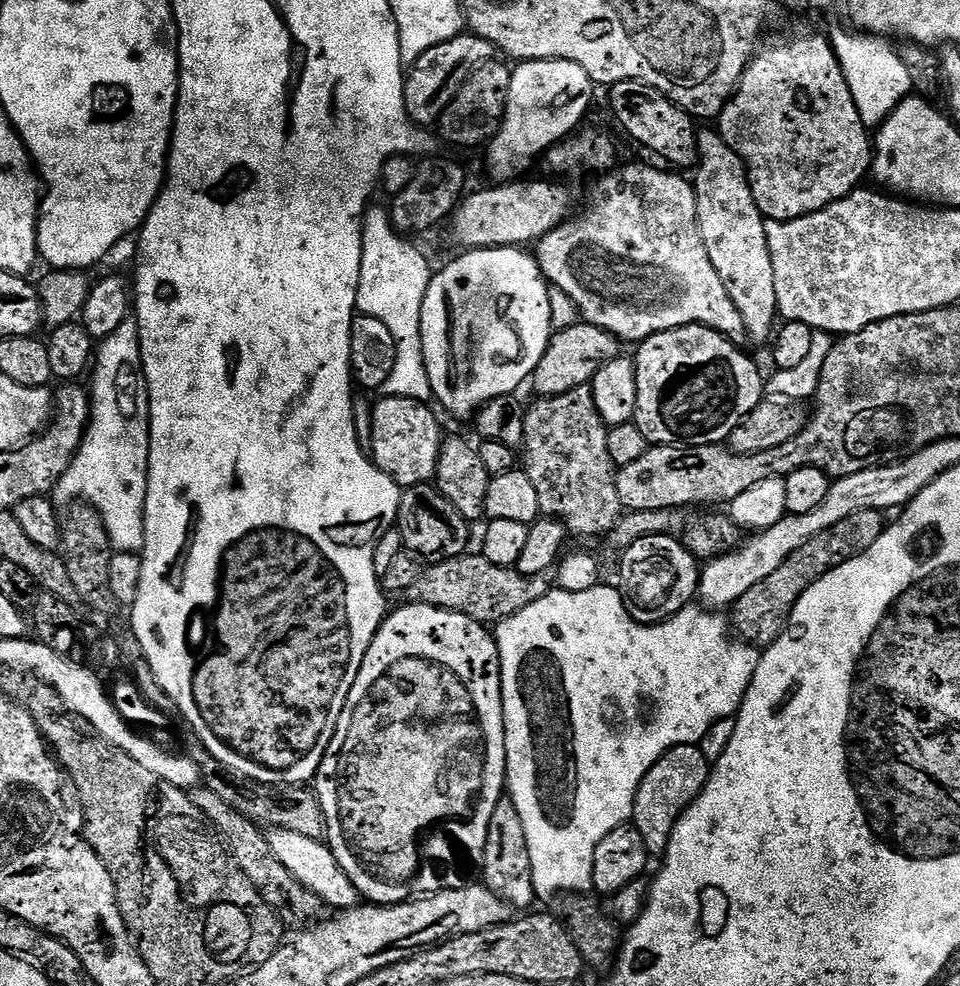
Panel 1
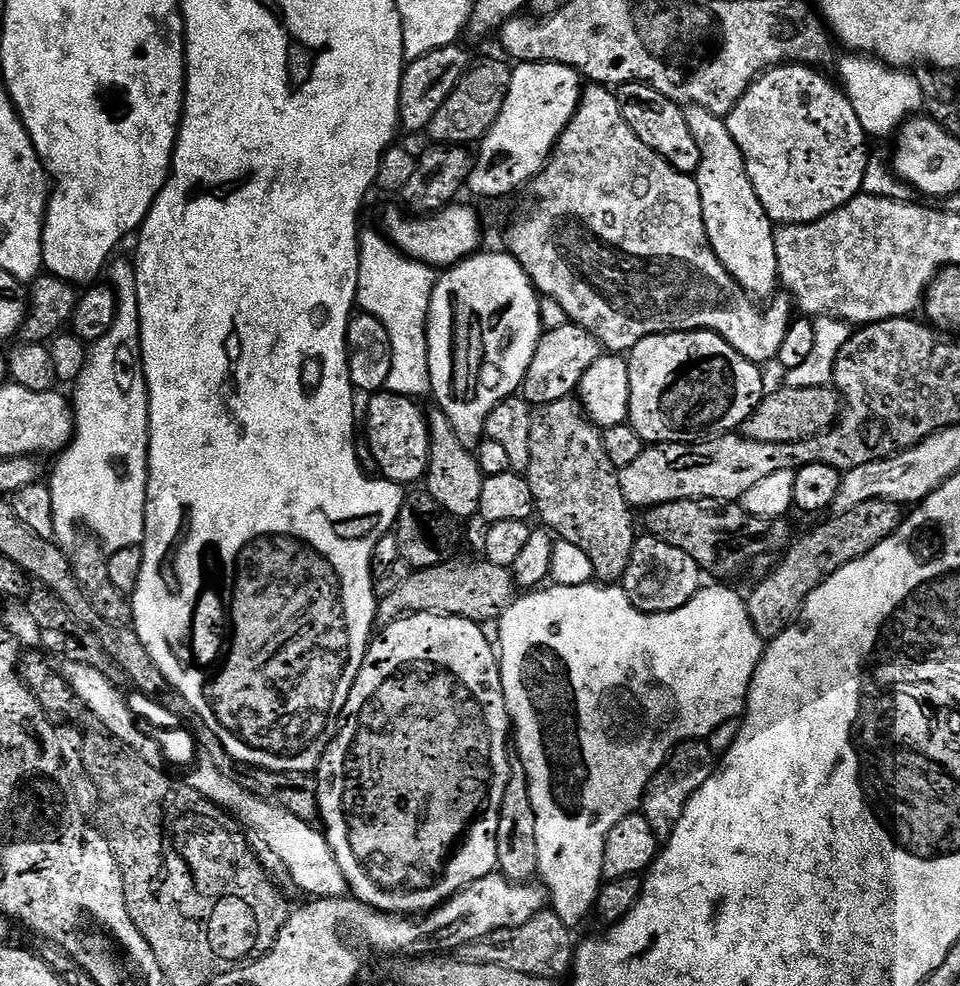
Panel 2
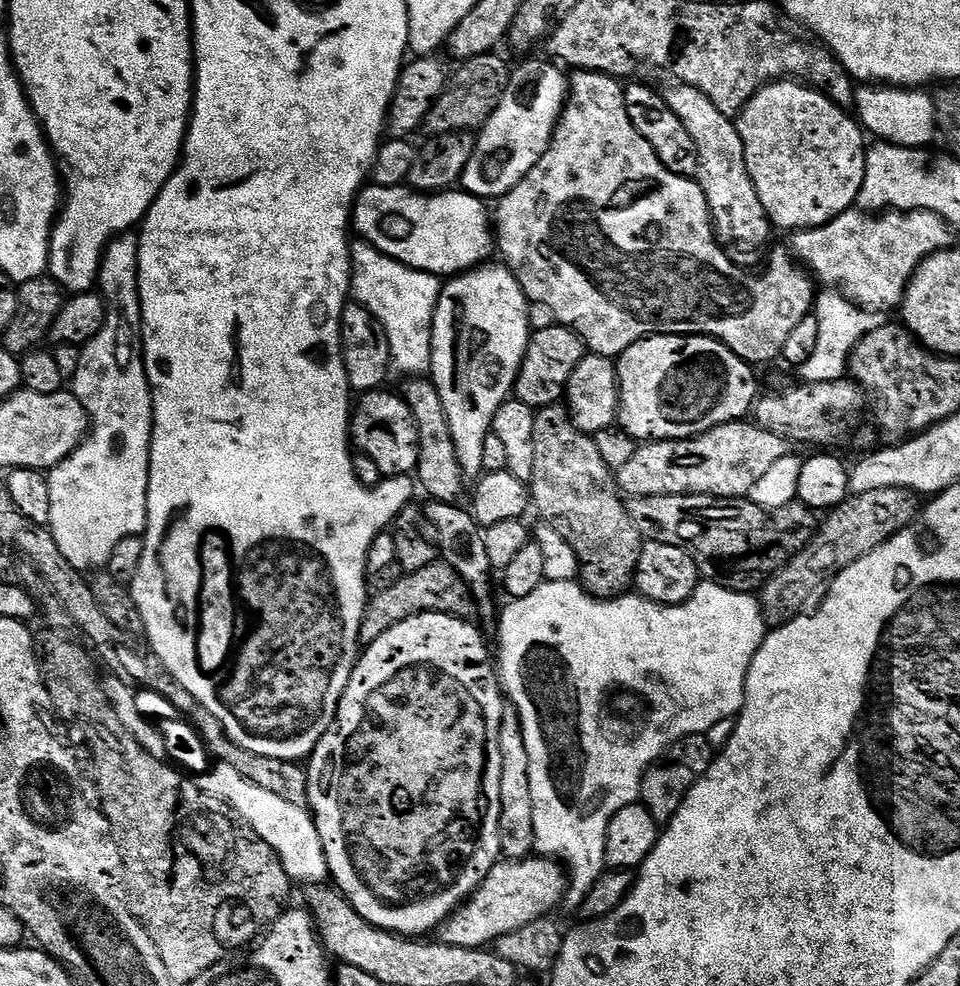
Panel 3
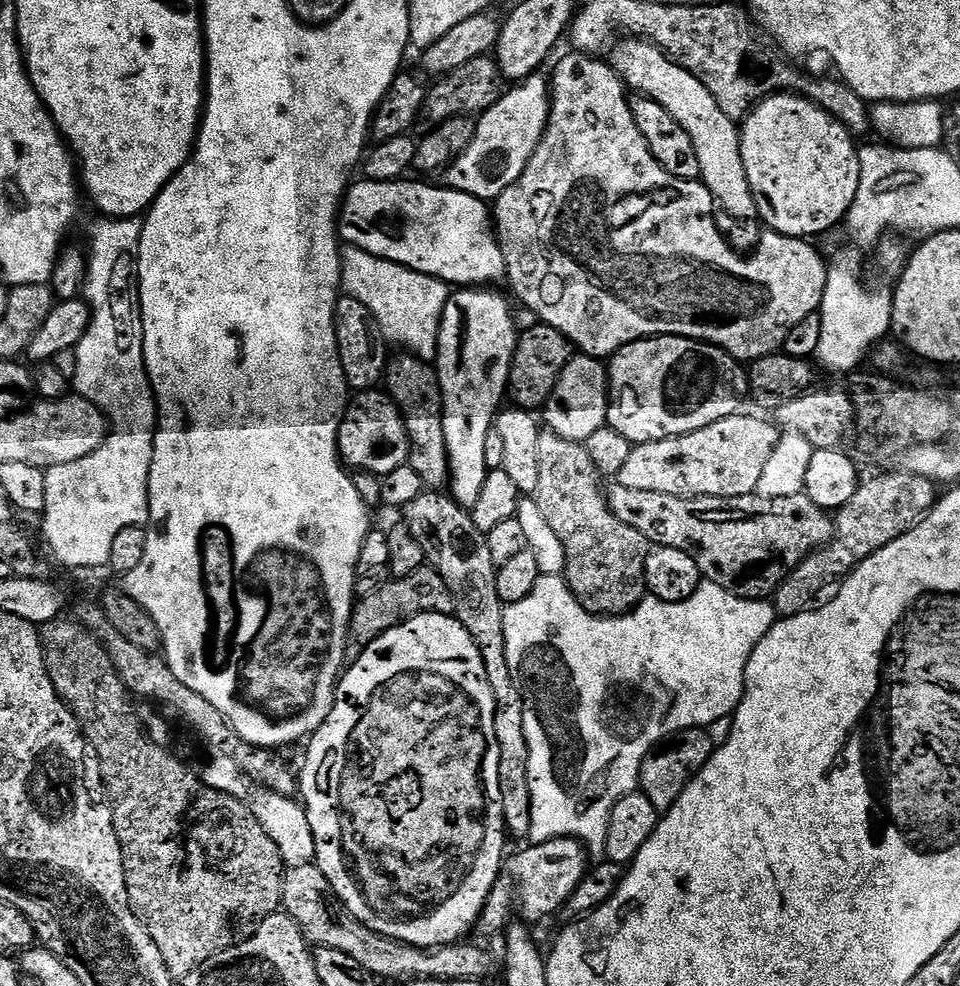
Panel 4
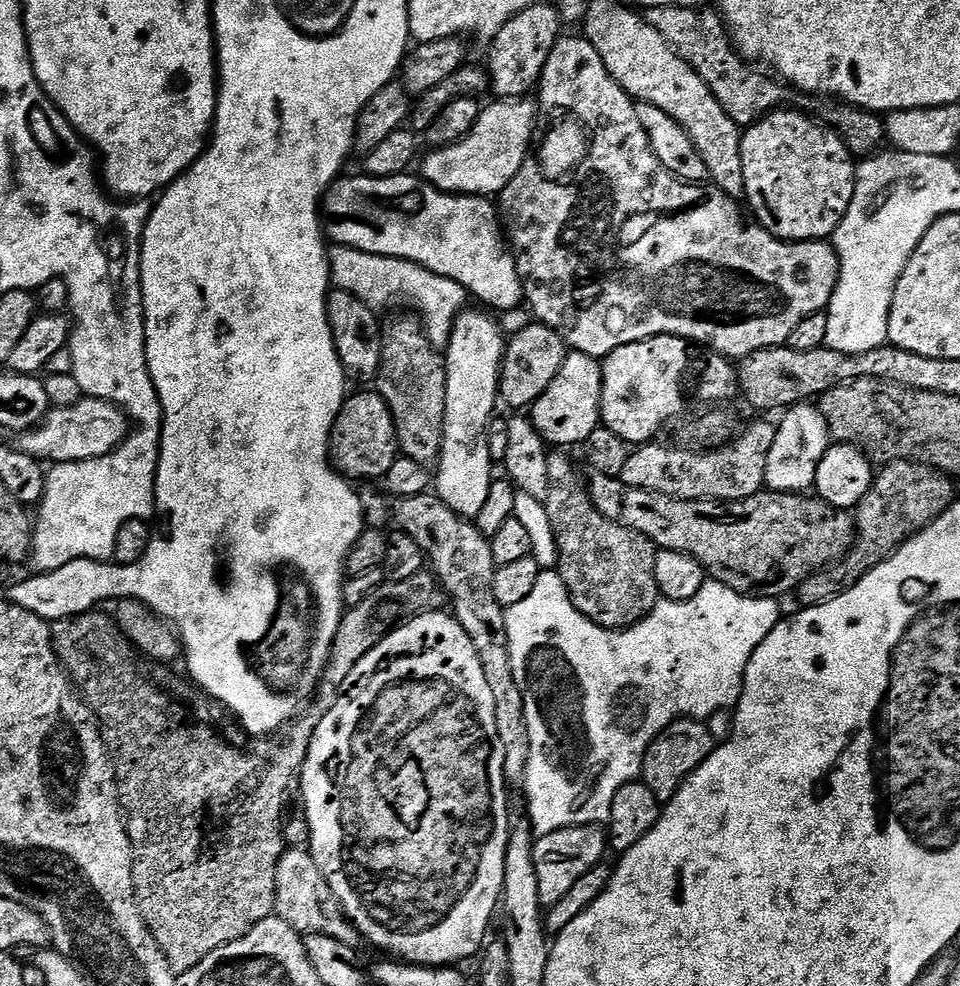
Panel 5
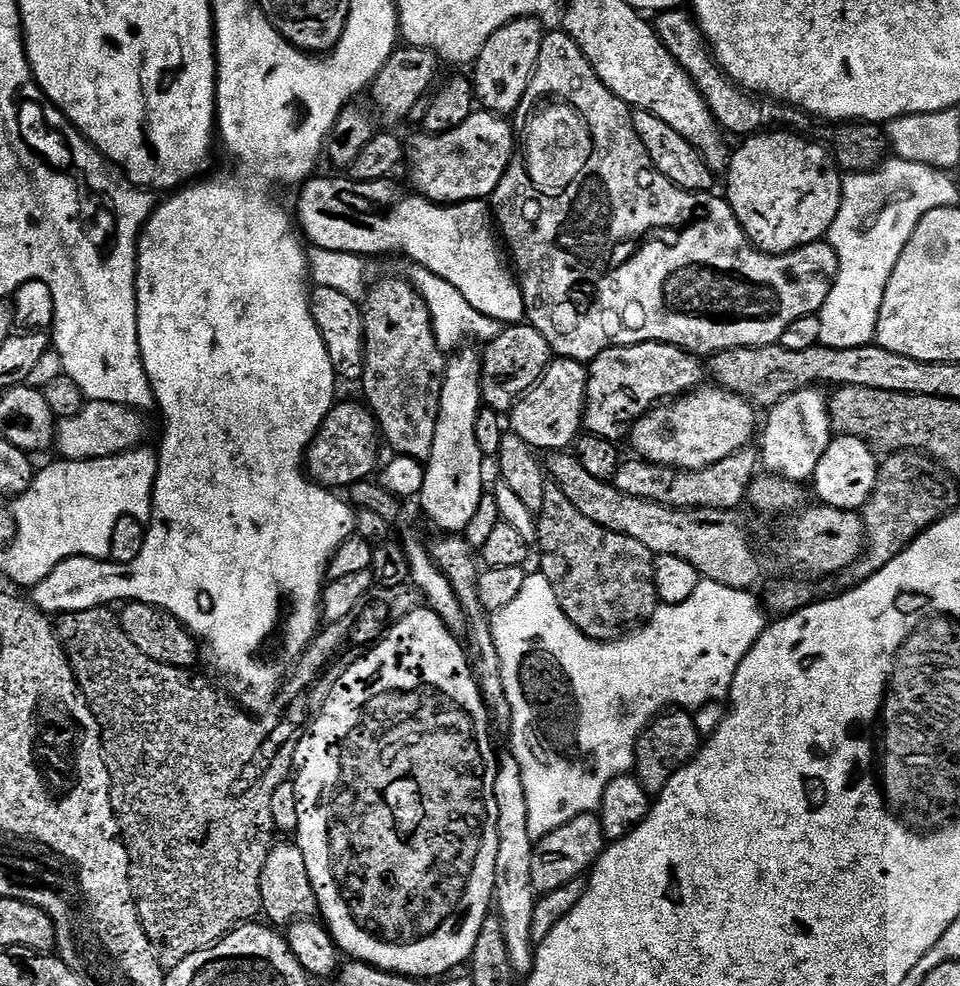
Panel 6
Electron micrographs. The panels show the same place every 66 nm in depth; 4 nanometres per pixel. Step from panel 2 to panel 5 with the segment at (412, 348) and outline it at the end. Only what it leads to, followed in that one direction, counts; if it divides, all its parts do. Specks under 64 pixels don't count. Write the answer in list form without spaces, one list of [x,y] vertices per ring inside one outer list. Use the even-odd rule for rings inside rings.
[[[343,246],[329,247],[328,265],[332,270],[331,283],[339,291],[354,294],[354,298],[366,302],[366,306],[374,310],[405,304],[408,307],[405,309],[415,310],[418,313],[427,331],[429,342],[438,350],[447,349],[448,342],[452,339],[452,326],[465,307],[466,293],[458,282],[434,274],[429,268],[409,260],[366,254],[362,250]]]

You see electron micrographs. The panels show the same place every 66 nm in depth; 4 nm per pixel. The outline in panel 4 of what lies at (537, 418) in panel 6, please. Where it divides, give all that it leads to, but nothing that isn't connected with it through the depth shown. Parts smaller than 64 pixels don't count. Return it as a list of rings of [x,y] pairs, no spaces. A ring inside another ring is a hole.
[[[573,355],[548,396],[548,402],[542,409],[542,420],[547,431],[567,440],[587,442],[594,430],[603,428],[608,423],[607,367],[597,357]]]

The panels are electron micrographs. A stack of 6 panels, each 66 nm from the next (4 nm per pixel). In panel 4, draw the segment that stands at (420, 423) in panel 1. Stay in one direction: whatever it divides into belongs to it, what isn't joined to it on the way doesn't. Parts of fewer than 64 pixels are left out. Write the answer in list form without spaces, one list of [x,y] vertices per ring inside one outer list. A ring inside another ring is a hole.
[[[384,390],[356,392],[347,401],[344,416],[340,419],[338,446],[340,459],[349,469],[369,471],[381,478],[392,476],[400,467],[408,464],[408,454],[412,451],[406,422]]]

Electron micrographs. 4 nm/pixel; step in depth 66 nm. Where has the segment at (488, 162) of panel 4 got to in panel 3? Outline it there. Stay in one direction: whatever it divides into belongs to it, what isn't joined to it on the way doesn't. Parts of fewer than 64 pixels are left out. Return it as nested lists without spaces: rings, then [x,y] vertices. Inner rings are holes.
[[[532,60],[513,71],[498,110],[490,114],[476,136],[474,154],[460,176],[459,187],[463,191],[481,198],[499,198],[518,186],[530,170],[534,170],[552,142],[556,123],[560,121],[560,114],[568,100],[569,77],[563,76],[559,72],[561,69],[552,64],[539,64]]]

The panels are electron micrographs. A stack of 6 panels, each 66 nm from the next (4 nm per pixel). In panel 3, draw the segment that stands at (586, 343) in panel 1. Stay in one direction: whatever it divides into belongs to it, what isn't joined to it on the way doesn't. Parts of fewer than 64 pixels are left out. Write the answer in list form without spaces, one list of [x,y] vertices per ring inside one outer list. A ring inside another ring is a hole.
[[[551,326],[540,328],[531,333],[528,338],[528,349],[524,355],[522,366],[516,375],[515,399],[526,402],[534,410],[553,407],[556,400],[565,395],[574,370],[584,361],[586,349],[584,339],[577,332],[568,328]]]

